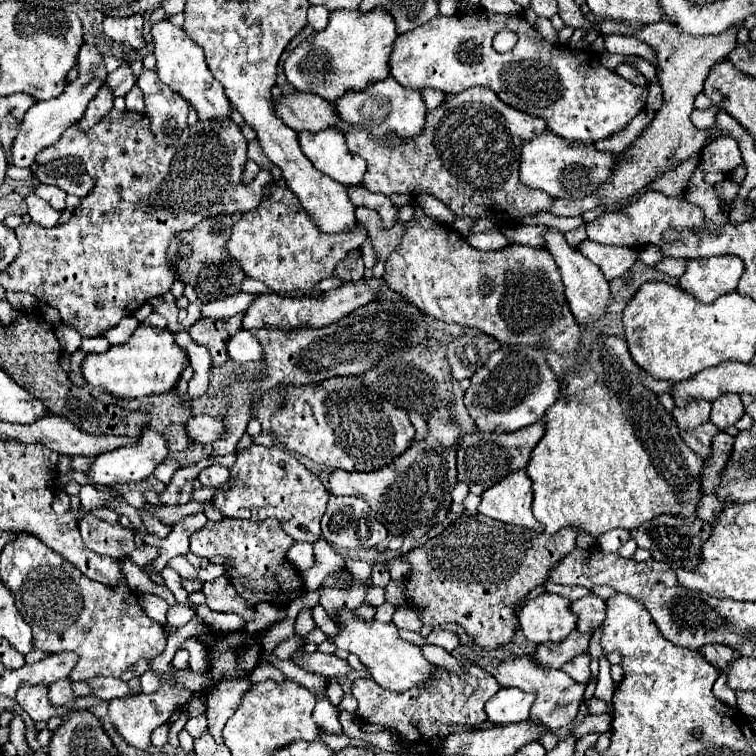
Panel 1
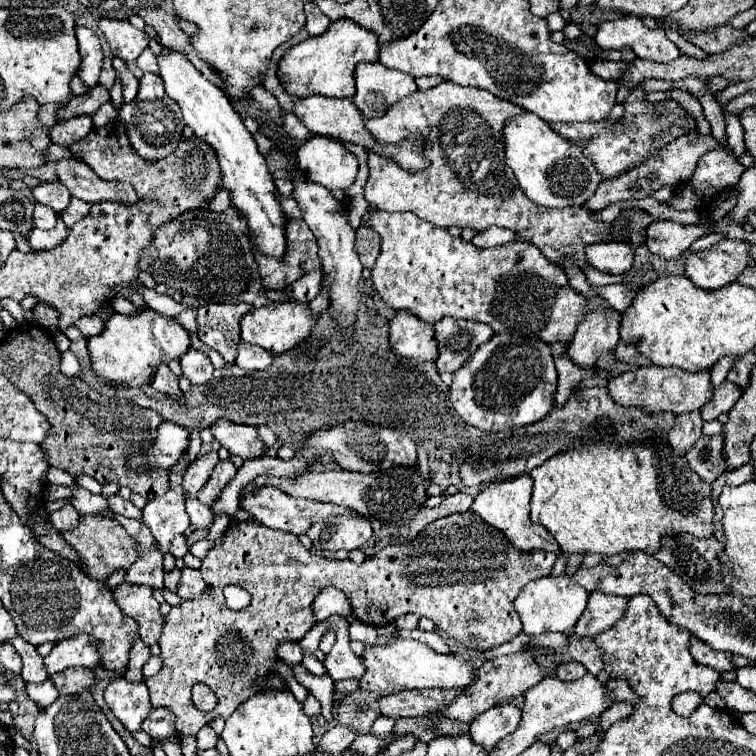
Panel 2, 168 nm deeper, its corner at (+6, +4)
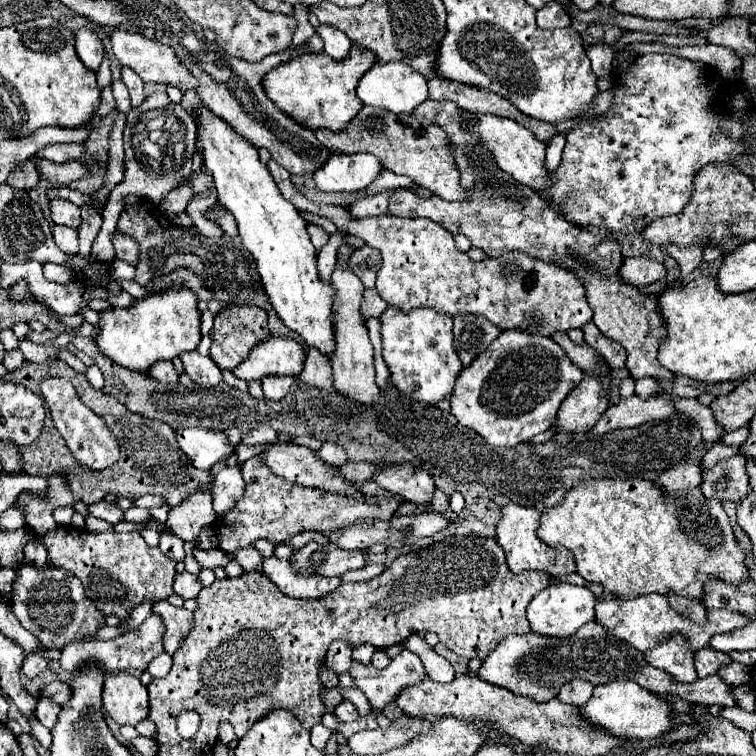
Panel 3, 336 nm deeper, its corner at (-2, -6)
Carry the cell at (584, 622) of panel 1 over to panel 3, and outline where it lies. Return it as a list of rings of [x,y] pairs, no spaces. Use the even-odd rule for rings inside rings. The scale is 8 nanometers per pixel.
[[[642,595],[642,599],[626,599],[626,601],[606,601],[600,599],[596,605],[596,623],[606,629],[608,635],[614,635],[616,639],[626,641],[638,651],[648,651],[652,649],[658,641],[668,637],[670,633],[684,633],[692,645],[692,649],[702,649],[708,645],[710,637],[716,633],[728,633],[734,629],[744,627],[754,619],[746,619],[746,615],[738,615],[736,611],[726,611],[726,609],[712,609],[708,615],[708,623],[704,627],[688,621],[686,617],[678,615],[668,603],[666,597],[662,595]]]

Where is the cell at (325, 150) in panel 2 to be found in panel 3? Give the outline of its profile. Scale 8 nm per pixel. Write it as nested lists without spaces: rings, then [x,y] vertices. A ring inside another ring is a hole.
[[[332,153],[330,159],[314,171],[314,183],[320,191],[360,191],[368,187],[376,175],[380,173],[382,165],[374,155],[368,153]]]

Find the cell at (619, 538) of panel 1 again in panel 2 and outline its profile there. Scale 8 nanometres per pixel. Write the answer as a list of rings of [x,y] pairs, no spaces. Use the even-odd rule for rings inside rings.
[[[570,555],[564,575],[556,575],[556,577],[550,575],[550,577],[530,581],[520,591],[520,595],[514,601],[514,607],[522,619],[524,633],[528,633],[528,635],[542,635],[542,633],[552,633],[552,631],[566,633],[576,625],[576,621],[580,619],[582,611],[586,609],[586,603],[590,597],[590,591],[572,583],[572,577],[574,577],[582,559],[584,559],[582,555]]]

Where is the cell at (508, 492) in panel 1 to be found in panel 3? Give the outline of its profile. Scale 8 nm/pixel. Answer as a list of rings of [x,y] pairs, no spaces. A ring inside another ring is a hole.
[[[508,503],[500,511],[502,511],[502,517],[496,525],[496,541],[504,549],[506,563],[508,563],[512,573],[520,573],[520,571],[526,571],[526,569],[546,571],[554,577],[576,573],[574,557],[566,547],[562,547],[562,545],[550,547],[550,545],[546,545],[538,539],[536,529],[538,529],[538,519],[540,519],[542,513],[536,507],[522,507],[518,503]]]

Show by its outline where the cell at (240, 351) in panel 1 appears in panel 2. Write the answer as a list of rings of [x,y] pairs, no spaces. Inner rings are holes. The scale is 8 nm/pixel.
[[[242,341],[238,347],[236,365],[246,371],[266,371],[272,365],[272,359],[274,359],[272,353],[266,353],[264,349],[246,345],[246,341]]]

